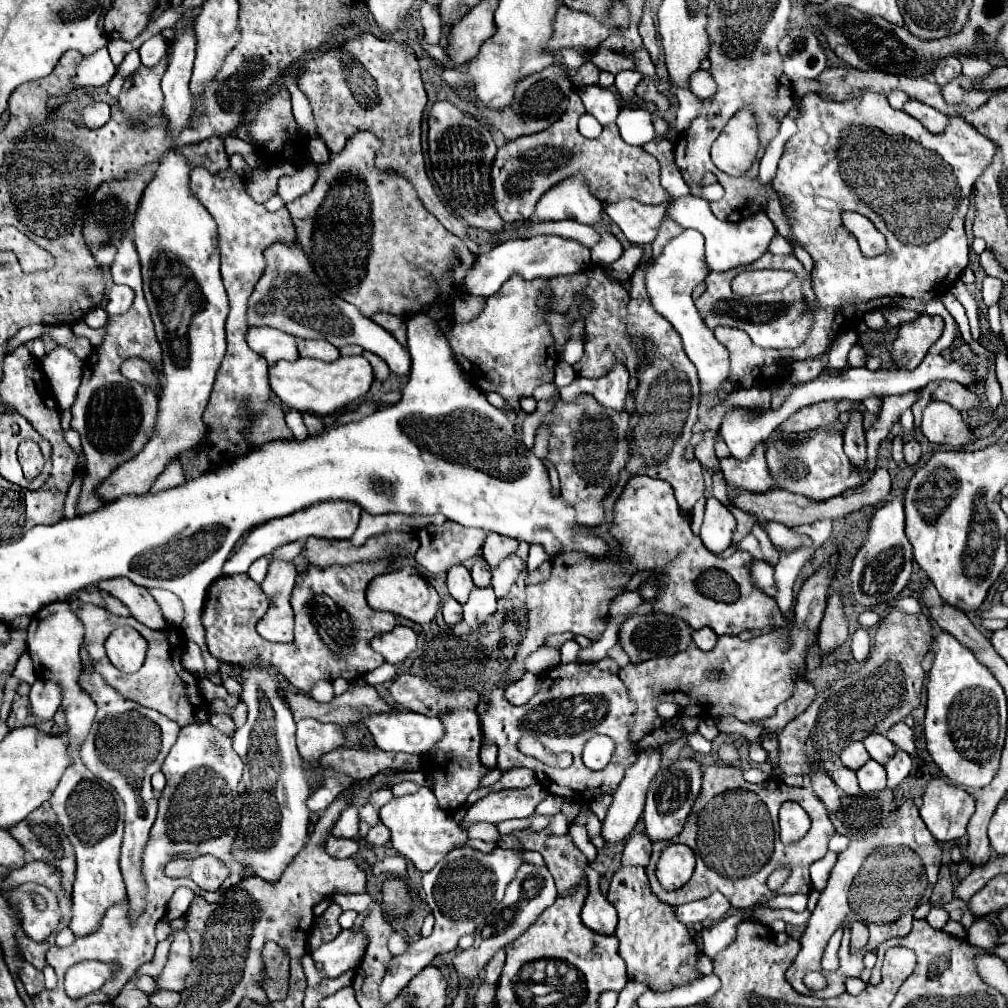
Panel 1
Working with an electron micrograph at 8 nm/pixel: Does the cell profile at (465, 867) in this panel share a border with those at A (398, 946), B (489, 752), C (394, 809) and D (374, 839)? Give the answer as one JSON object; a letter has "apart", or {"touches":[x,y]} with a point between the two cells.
{"A":{"touches":[403,953]},"B":"apart","C":{"touches":[442,858]},"D":"apart"}

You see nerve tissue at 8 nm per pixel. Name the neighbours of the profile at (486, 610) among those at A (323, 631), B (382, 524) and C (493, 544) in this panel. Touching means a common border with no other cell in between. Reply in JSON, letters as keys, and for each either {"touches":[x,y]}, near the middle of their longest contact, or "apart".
{"A":"apart","B":"apart","C":"apart"}

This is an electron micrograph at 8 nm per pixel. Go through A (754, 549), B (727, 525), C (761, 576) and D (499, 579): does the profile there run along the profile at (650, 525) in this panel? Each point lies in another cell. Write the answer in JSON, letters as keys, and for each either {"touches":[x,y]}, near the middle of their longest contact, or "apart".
{"A":{"touches":[734,552]},"B":{"touches":[705,546]},"C":{"touches":[758,586]},"D":"apart"}

